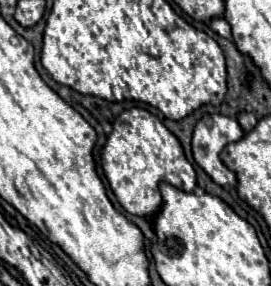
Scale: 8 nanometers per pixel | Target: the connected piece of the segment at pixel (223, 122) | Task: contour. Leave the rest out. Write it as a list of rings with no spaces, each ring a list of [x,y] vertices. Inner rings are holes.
[[[204,114],[192,134],[192,156],[196,164],[220,186],[236,186],[236,176],[222,160],[220,152],[226,144],[236,142],[244,136],[244,130],[234,118],[222,114]]]

